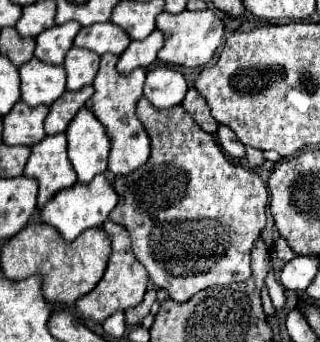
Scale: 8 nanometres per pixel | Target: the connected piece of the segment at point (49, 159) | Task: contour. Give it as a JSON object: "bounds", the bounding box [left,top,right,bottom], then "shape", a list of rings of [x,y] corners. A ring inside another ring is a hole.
{"bounds":[23,134,77,206],"shape":[[[65,134],[45,136],[43,142],[35,144],[23,174],[39,182],[39,206],[43,206],[59,190],[73,186],[77,182],[77,174],[67,158]]]}

